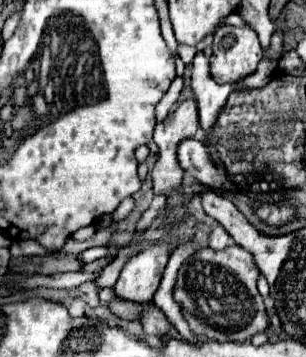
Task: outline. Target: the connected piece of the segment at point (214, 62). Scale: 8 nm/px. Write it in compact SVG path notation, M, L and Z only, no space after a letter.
M222 24L214 32L210 74L220 84L240 80L256 70L262 56L264 50L252 28Z

